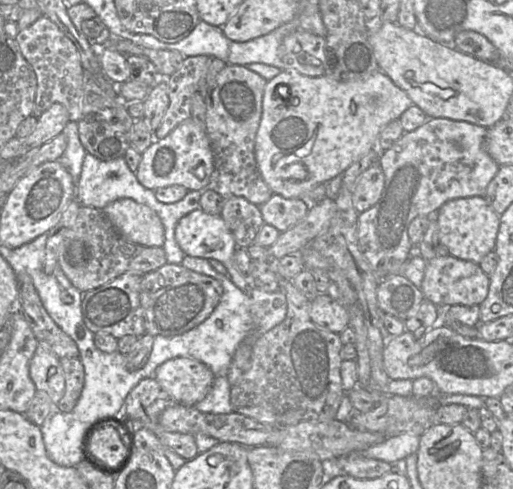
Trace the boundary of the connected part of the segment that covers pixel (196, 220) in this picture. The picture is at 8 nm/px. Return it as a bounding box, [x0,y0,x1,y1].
[175,208,249,291]

